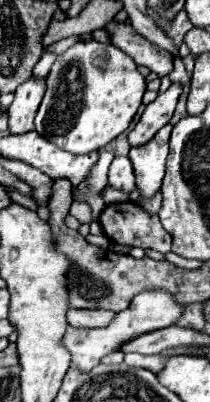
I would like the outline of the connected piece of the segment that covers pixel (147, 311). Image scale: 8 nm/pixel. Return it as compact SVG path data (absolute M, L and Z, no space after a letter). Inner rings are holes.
M165 290L143 291L137 294L131 302L131 306L123 312L119 312L109 326L105 328L75 328L75 326L67 326L67 332L63 336L63 346L71 352L73 356L73 364L81 370L81 372L89 372L91 368L95 368L103 356L107 356L109 352L117 352L121 350L123 344L127 344L129 340L145 334L145 332L153 332L159 328L167 328L171 324L177 322L177 318L181 316L185 306L177 304L173 296ZM159 306L165 314L165 318L159 318Z

